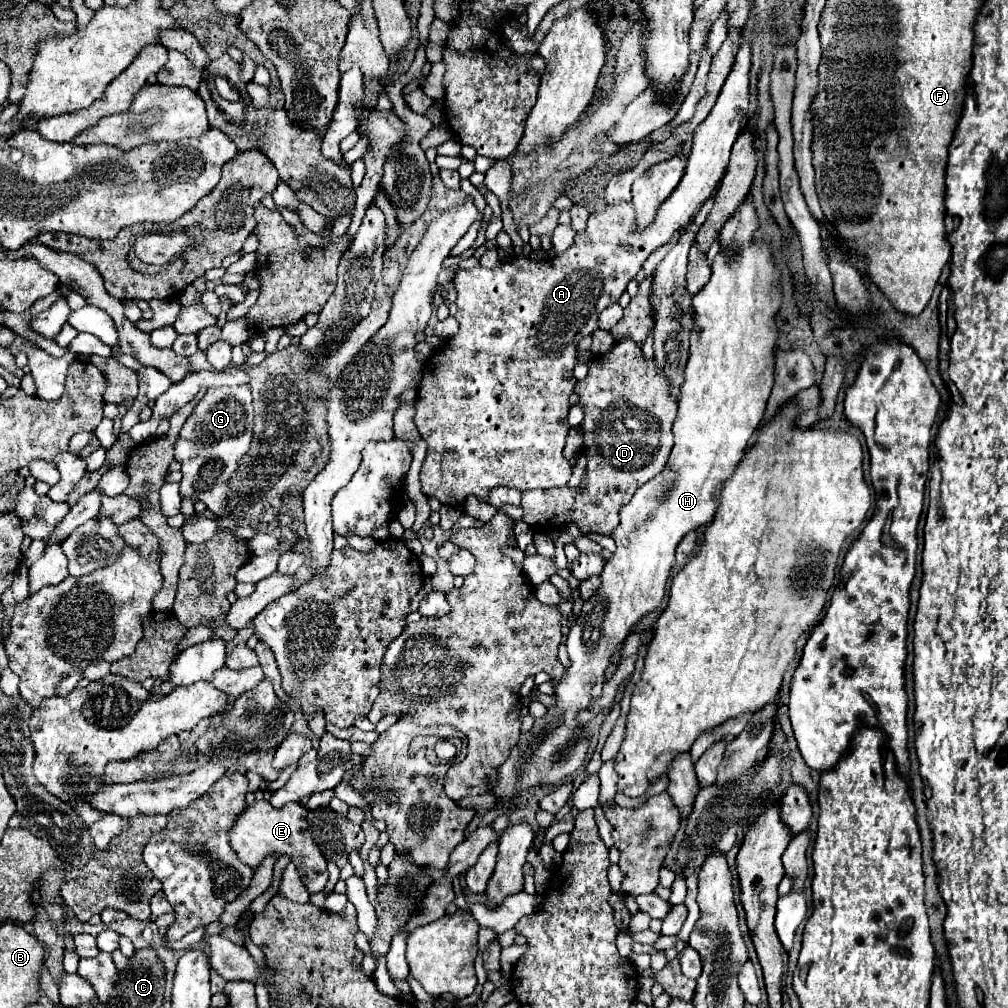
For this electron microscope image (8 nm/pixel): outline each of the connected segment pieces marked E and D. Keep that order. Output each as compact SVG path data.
M256 800L254 804L248 804L240 816L236 816L236 820L228 832L232 850L250 868L258 868L258 864L272 852L288 854L290 860L296 864L308 892L320 892L320 890L324 890L326 880L328 880L326 858L308 832L306 814L308 814L306 806L302 806L298 802L288 802L282 808L272 808L270 802Z
M618 340L612 350L602 356L594 356L588 364L588 376L576 384L578 404L584 408L582 436L586 464L586 486L567 486L552 490L524 490L522 492L522 520L534 530L552 532L576 522L582 534L610 534L618 524L618 510L632 500L634 492L652 480L668 462L672 448L672 422L676 418L676 398L672 396L670 380L664 378L662 368L656 368L654 360L646 360L640 344L634 340Z

